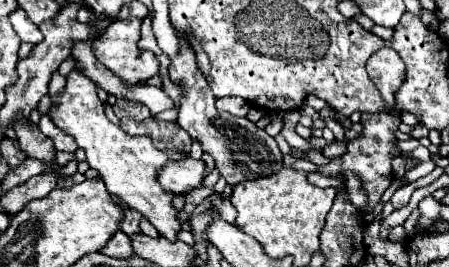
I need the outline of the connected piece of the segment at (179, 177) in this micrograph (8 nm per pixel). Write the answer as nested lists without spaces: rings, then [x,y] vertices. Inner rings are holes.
[[[185,157],[181,161],[167,161],[159,169],[159,185],[167,193],[183,193],[197,187],[203,181],[203,161]]]

